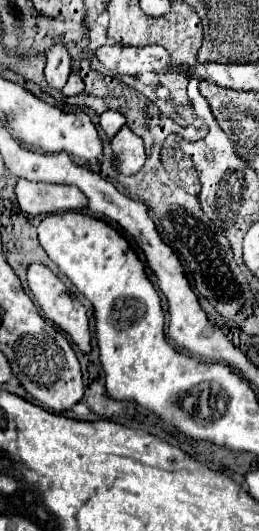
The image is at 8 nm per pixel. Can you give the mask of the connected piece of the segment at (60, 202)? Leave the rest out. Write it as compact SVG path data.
M28 179L18 181L16 201L18 201L20 209L28 215L76 211L76 209L84 209L88 205L88 201L84 199L84 193L80 193L80 189L76 189L76 187L34 183Z

